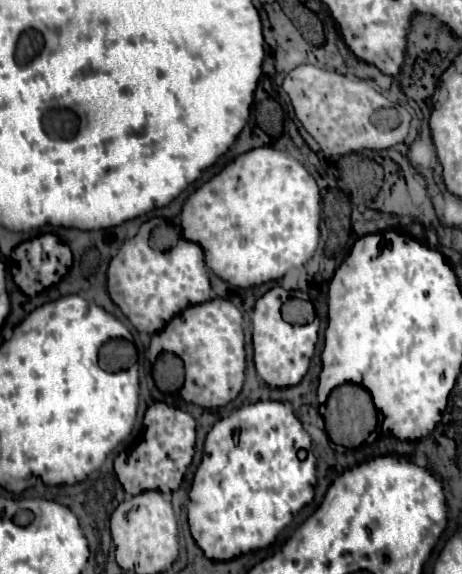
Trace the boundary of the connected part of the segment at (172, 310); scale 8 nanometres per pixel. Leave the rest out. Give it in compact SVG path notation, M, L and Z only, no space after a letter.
M142 235L126 239L120 247L120 255L110 261L108 293L138 331L156 333L186 307L210 299L212 287L204 263L204 251L198 243L186 239L180 239L168 251L152 249L148 239Z

